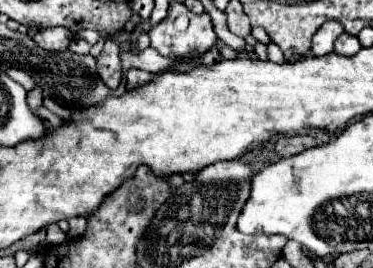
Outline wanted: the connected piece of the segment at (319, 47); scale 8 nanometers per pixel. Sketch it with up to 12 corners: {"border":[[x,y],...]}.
{"border":[[327,23],[313,37],[313,55],[327,55],[345,33],[341,23]]}

